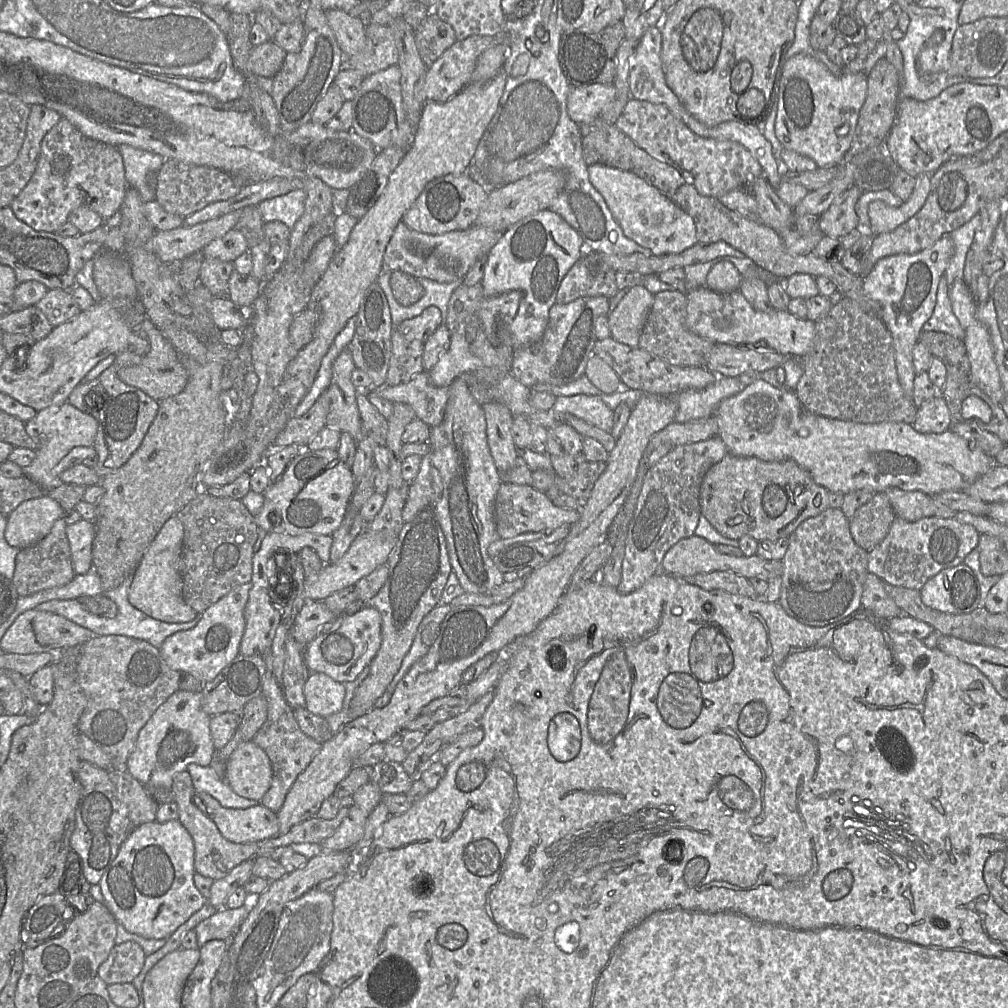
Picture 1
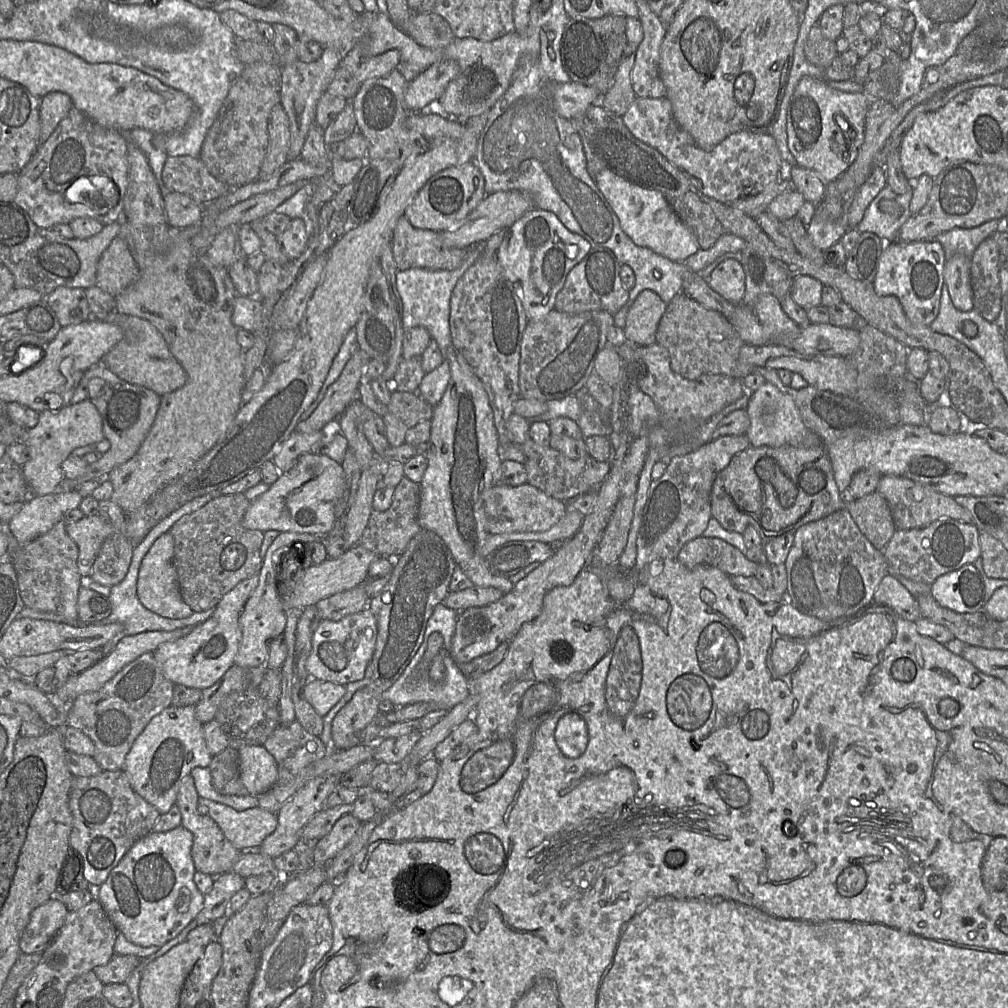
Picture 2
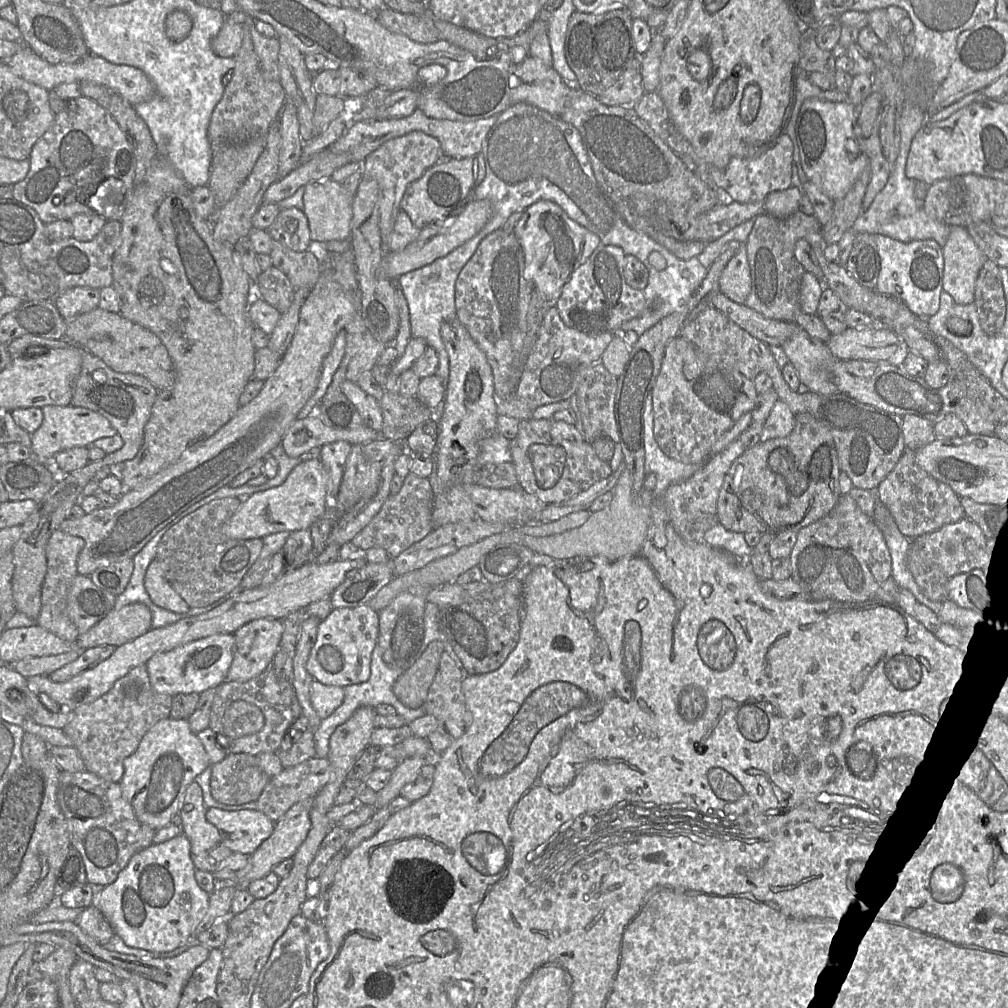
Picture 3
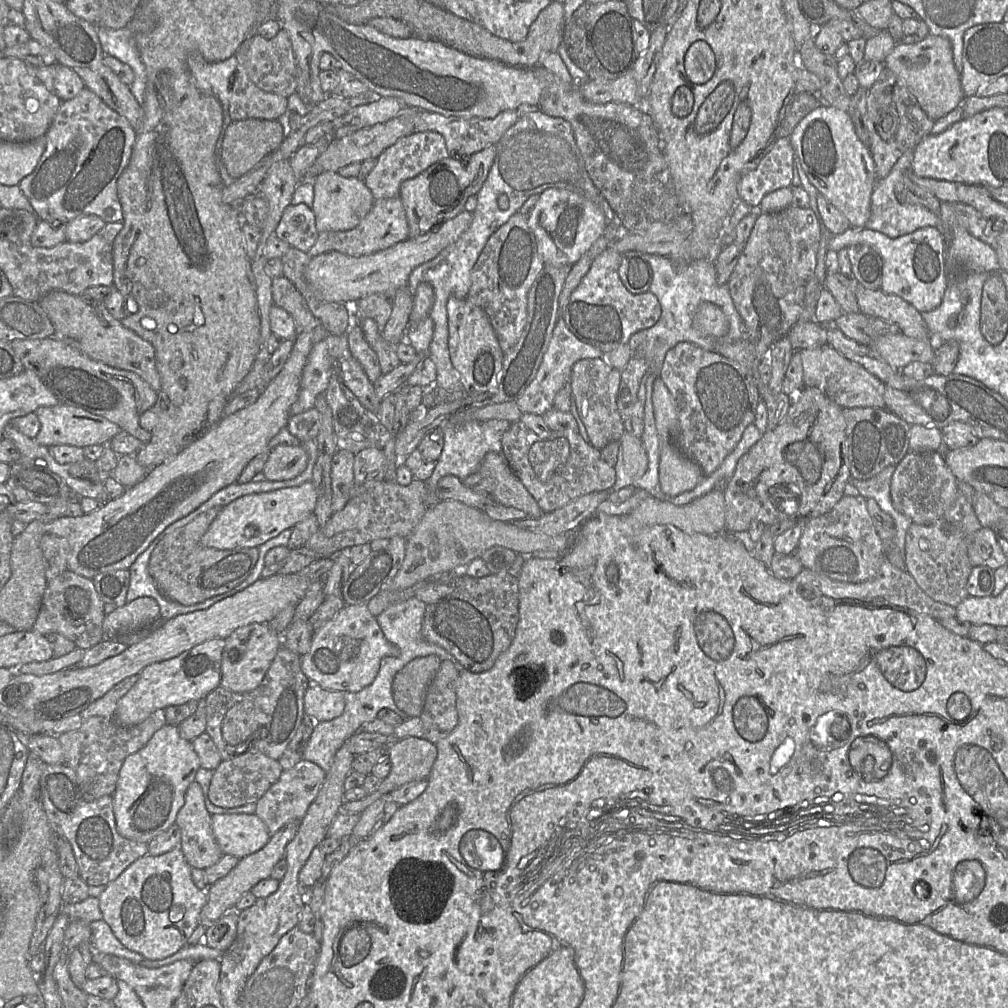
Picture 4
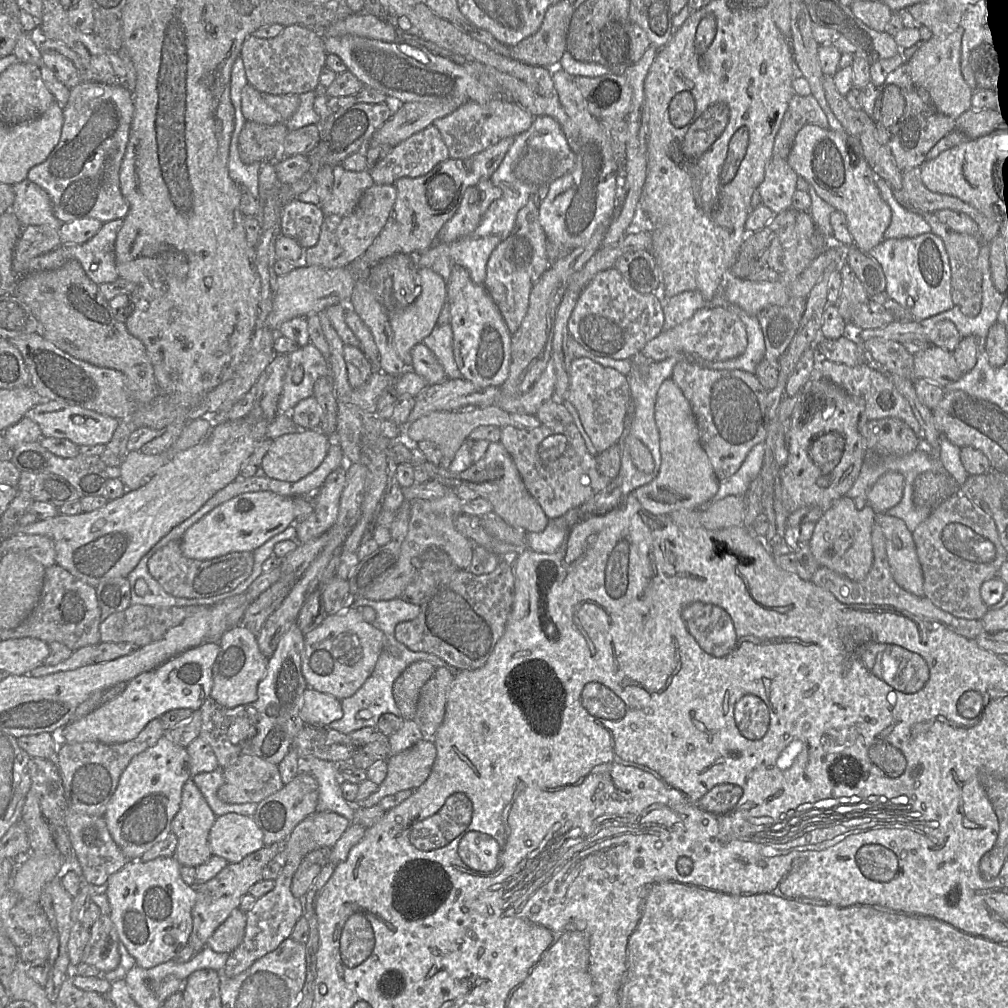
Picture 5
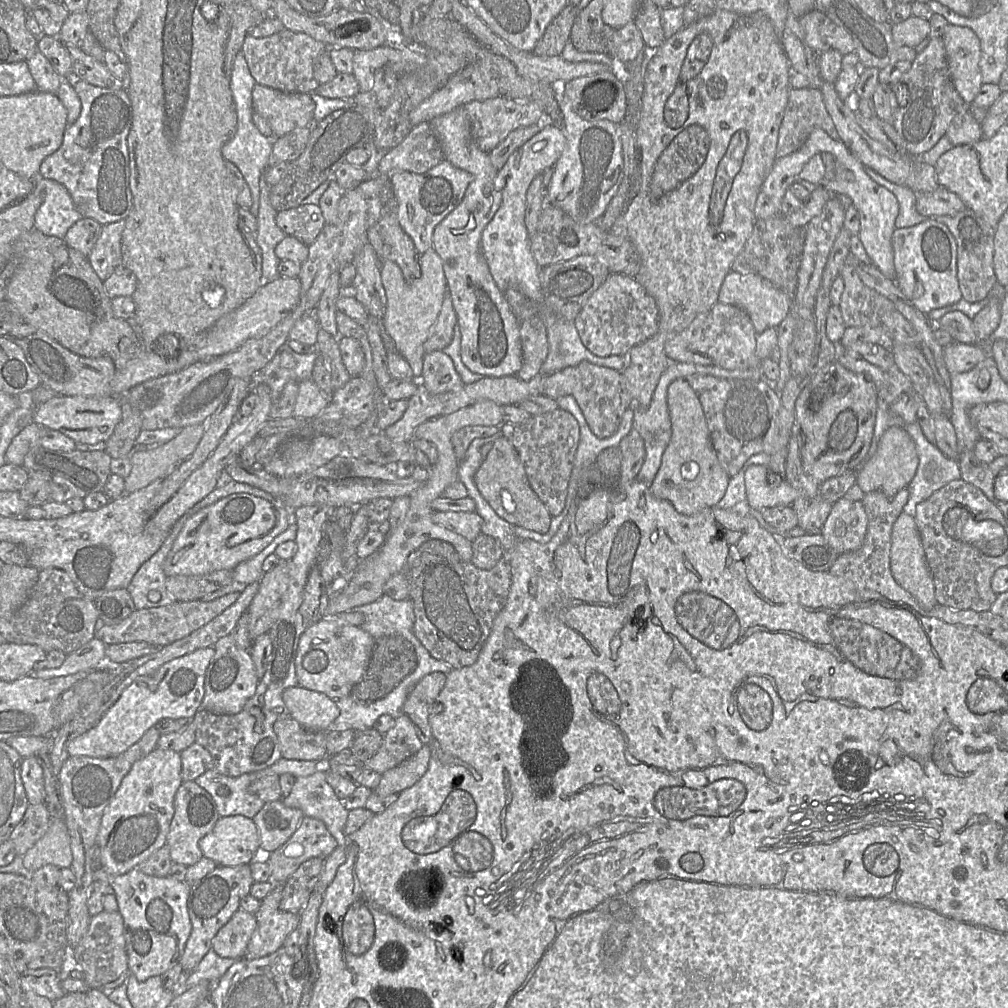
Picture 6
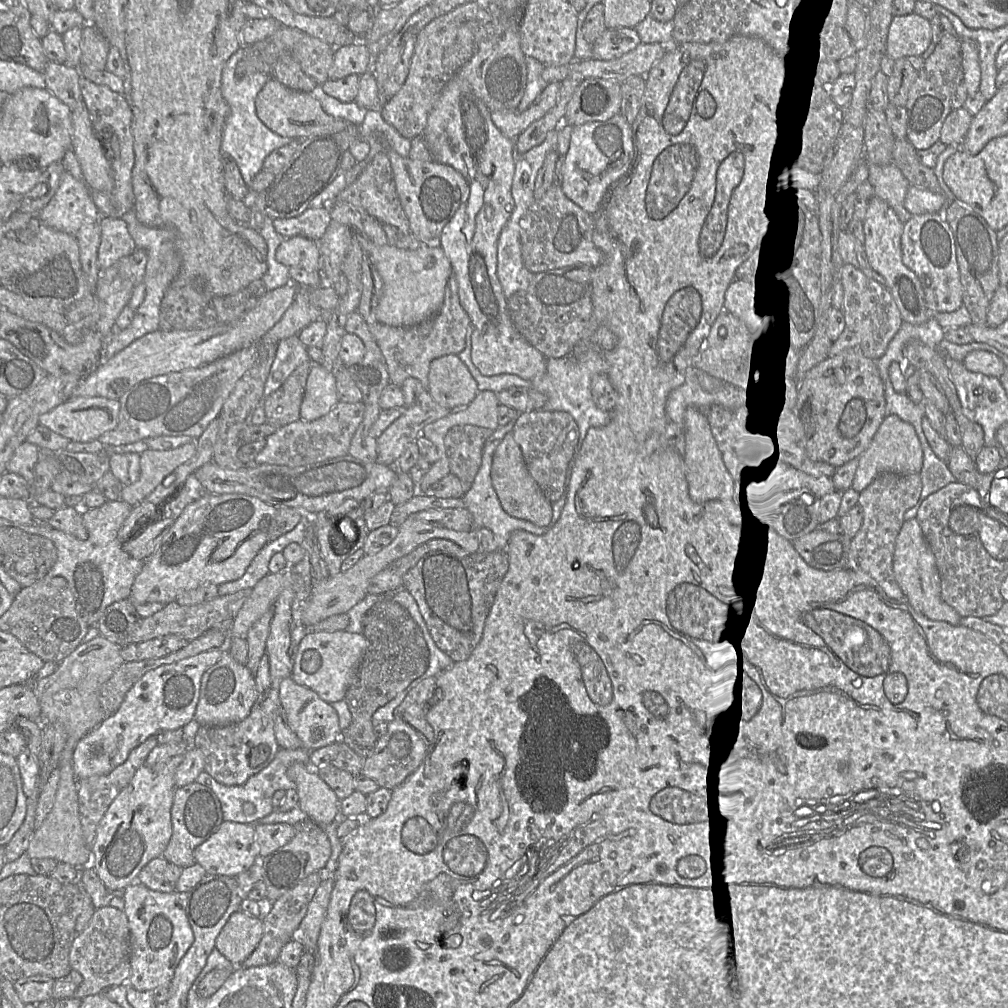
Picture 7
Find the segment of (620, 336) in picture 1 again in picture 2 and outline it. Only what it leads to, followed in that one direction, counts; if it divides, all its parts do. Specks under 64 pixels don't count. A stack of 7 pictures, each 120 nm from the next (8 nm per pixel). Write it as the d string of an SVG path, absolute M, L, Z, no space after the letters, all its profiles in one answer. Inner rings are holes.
M643 290L631 305L623 328L626 342L634 343L638 346L648 346L655 342L659 321L663 316L667 304L651 290Z

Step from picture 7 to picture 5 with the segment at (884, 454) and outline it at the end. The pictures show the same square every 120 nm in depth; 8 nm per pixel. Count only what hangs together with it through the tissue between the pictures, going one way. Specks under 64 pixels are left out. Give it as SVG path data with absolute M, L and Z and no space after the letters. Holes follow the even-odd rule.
M885 472L870 486L867 503L876 513L887 511L899 501L903 484L904 477L900 472Z

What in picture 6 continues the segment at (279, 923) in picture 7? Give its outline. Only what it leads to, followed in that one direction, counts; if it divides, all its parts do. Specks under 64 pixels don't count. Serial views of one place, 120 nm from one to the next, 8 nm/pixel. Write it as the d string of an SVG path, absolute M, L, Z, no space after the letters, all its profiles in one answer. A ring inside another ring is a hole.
M313 857L306 860L282 884L283 893L280 902L282 911L301 913L319 881L324 860L321 857Z

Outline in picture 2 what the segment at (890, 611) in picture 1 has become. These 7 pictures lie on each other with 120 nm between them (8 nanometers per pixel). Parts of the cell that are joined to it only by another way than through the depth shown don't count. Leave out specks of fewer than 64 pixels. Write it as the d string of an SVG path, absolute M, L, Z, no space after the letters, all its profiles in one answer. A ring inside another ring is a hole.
M889 573L883 577L875 590L873 602L888 606L906 620L915 622L921 618L915 597Z

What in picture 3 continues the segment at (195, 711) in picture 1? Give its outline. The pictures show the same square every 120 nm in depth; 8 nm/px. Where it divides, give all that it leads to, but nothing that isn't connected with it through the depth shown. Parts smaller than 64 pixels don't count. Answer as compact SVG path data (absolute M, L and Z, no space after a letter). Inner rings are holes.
M171 717L156 723L142 738L137 750L124 760L124 774L119 782L124 798L132 805L137 819L154 830L168 825L180 812L187 787L207 767L210 759L203 744L191 730L188 720Z

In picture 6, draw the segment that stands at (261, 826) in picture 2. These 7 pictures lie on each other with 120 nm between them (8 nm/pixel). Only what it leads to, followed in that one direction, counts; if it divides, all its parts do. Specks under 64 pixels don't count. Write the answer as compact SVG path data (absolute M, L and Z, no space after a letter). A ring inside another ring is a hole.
M242 815L221 817L215 826L200 841L199 847L204 857L212 859L218 866L239 866L250 864L260 853L260 834L252 819Z

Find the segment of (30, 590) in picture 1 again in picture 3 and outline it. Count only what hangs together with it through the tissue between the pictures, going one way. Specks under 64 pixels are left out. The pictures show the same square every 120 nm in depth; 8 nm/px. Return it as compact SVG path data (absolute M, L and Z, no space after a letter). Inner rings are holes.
M56 529L52 532L45 547L47 571L41 592L41 610L37 624L55 634L62 640L75 642L79 636L76 626L67 612L67 600L77 572L77 557L84 546L82 538L72 536Z

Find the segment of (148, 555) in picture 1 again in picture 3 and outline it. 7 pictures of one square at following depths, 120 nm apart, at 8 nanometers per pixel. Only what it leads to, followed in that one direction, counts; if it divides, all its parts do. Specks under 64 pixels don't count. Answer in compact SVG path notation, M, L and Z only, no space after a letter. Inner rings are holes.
M156 559L147 568L144 586L151 601L160 608L179 614L186 613L190 609L173 589Z

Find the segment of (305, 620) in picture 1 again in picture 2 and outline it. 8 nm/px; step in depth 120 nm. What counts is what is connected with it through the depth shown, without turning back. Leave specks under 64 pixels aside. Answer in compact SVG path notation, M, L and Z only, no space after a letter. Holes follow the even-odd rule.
M360 584L352 589L324 598L315 606L322 620L338 621L347 615L362 611L369 605L370 600L364 584Z

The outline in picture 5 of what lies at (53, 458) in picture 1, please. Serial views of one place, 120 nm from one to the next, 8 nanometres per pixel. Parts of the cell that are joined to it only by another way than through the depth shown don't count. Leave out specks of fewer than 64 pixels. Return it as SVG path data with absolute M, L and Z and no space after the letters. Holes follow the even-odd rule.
M44 400L37 404L26 416L29 416L39 425L42 437L68 439L77 446L106 445L120 423L117 418L102 415L80 406L52 400Z

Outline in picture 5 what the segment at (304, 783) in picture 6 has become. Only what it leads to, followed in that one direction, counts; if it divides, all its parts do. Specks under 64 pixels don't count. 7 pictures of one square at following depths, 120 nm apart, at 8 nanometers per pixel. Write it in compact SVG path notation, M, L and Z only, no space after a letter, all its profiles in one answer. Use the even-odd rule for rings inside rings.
M301 756L298 759L298 771L312 775L318 782L318 812L335 812L352 824L355 805L348 803L342 795L337 764L314 756Z

